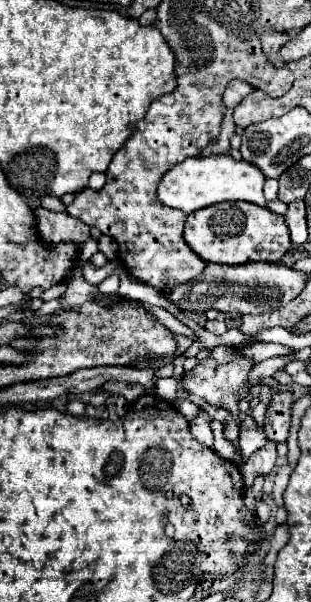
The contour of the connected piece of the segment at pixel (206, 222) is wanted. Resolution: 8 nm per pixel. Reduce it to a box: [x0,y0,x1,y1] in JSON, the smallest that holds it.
[184,201,290,265]

